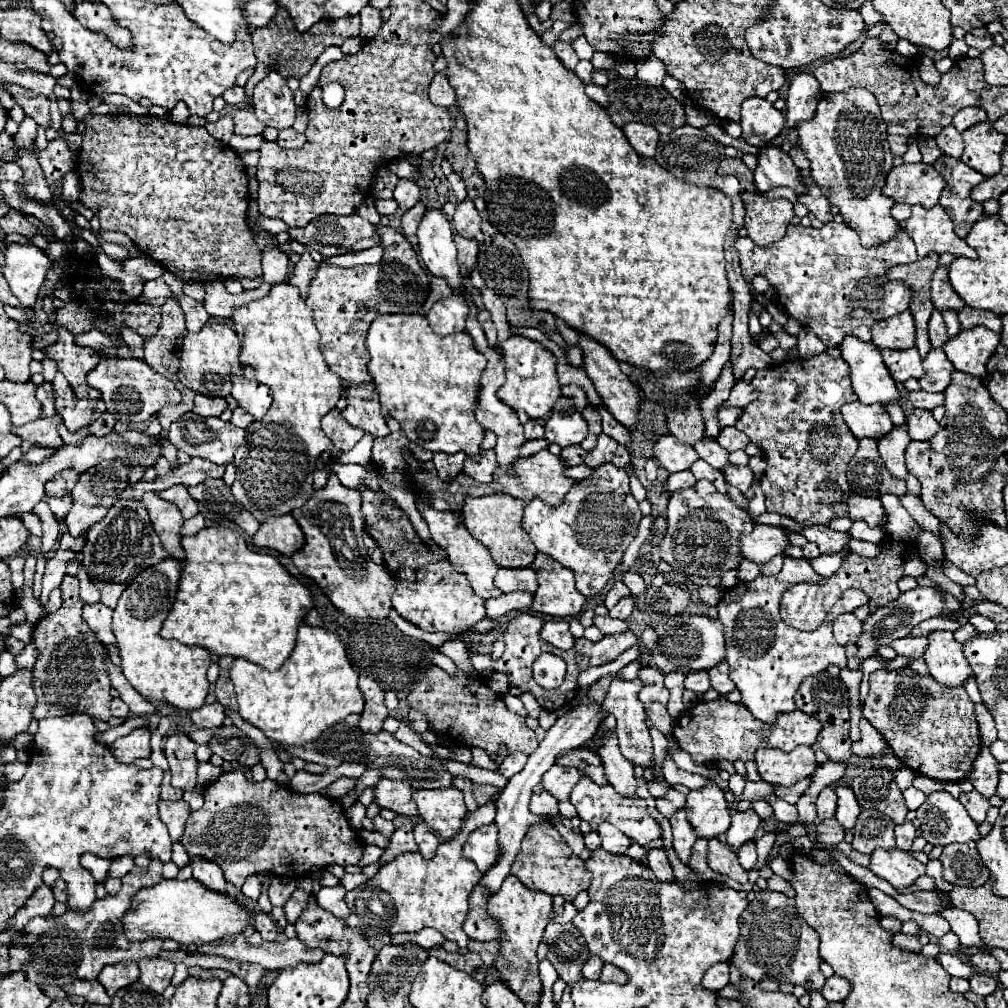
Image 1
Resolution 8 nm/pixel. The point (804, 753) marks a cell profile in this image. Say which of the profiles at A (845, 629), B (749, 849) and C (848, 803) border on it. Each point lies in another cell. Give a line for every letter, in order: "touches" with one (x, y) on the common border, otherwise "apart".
A: apart
B: apart
C: apart

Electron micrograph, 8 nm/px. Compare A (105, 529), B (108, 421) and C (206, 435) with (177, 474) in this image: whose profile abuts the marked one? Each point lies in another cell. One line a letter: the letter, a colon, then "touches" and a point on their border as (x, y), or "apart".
A: touches (128, 499)
B: apart
C: touches (208, 461)

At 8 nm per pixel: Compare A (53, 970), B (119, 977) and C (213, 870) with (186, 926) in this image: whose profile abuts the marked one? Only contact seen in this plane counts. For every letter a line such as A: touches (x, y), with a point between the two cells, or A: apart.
A: touches (129, 909)
B: apart
C: touches (210, 888)

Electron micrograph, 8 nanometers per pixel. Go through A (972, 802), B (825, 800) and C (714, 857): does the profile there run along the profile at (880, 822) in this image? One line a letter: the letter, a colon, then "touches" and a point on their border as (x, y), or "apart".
A: apart
B: apart
C: apart

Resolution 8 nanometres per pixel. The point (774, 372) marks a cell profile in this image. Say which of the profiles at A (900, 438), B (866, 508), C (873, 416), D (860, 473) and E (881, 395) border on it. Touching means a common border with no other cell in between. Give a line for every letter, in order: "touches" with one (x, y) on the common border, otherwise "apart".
A: apart
B: touches (847, 505)
C: touches (845, 421)
D: touches (847, 467)
E: touches (850, 376)

